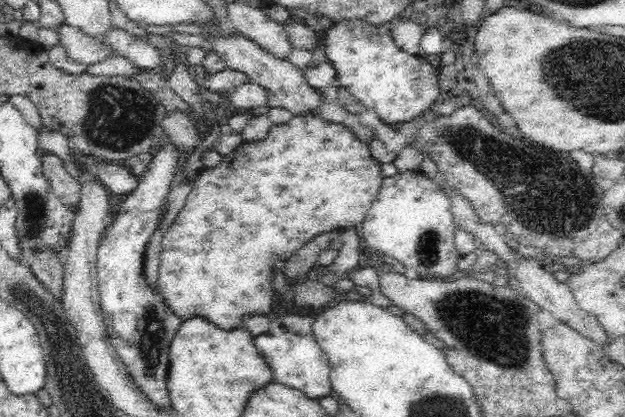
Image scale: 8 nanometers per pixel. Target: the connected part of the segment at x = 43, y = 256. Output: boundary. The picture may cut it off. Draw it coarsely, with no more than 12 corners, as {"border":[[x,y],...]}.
{"border":[[53,250],[34,251],[26,265],[60,302],[65,263]]}

